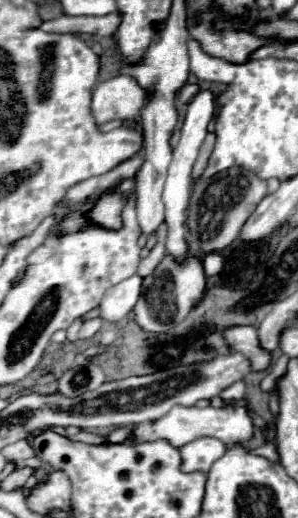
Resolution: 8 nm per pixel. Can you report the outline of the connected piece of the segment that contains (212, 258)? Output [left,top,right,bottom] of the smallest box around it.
[203,254,225,276]

